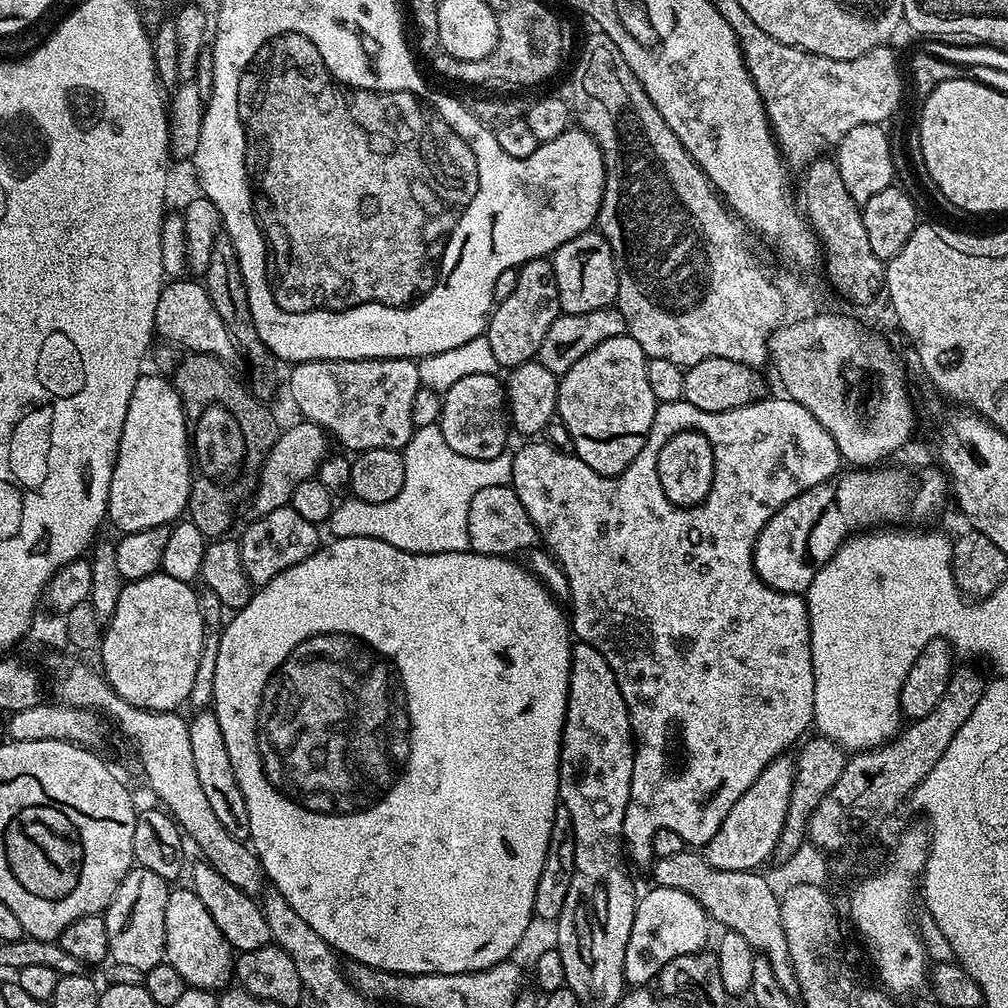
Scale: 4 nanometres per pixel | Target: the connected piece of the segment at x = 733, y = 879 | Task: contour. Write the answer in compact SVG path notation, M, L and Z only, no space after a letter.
M685 850L670 854L670 858L659 858L651 865L650 873L655 887L670 890L686 890L692 898L704 907L713 921L721 924L721 929L737 932L750 942L757 953L765 956L778 978L778 986L794 998L799 997L800 987L790 962L790 946L786 944L786 930L782 928L780 896L767 885L767 878L759 871L739 872L738 870L718 870L710 866L703 855L696 850Z

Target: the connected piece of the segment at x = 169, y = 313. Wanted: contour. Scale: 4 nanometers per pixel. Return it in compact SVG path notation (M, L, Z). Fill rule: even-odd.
M172 278L165 283L163 290L158 294L158 310L154 310L156 323L155 335L161 341L175 346L177 349L187 350L189 353L207 352L225 362L232 362L238 347L226 326L222 324L218 311L210 300L205 285L196 278Z

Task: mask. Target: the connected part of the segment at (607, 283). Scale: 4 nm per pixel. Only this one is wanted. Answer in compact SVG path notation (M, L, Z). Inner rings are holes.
M589 230L570 238L551 253L554 278L558 282L558 298L561 313L586 314L590 310L602 310L615 305L618 294L616 263L608 240L598 230Z

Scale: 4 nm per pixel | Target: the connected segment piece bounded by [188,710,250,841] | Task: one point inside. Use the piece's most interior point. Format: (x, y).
(211, 759)

